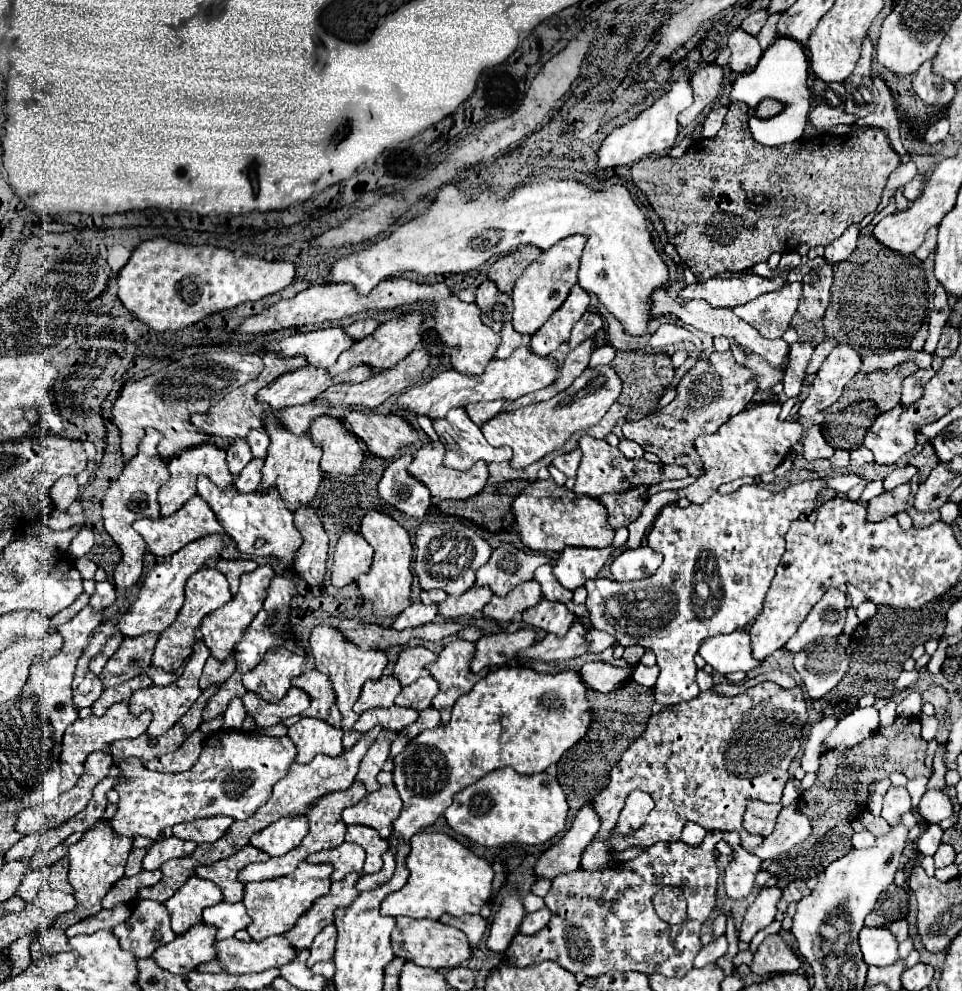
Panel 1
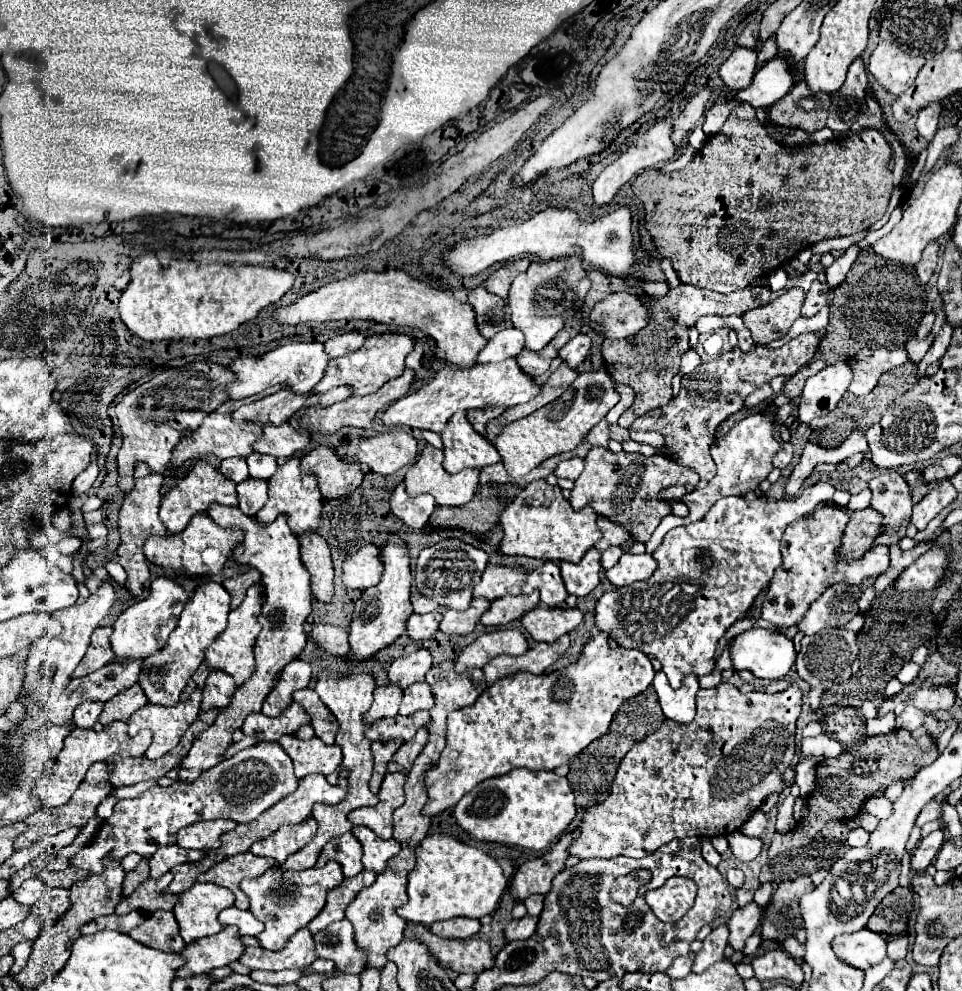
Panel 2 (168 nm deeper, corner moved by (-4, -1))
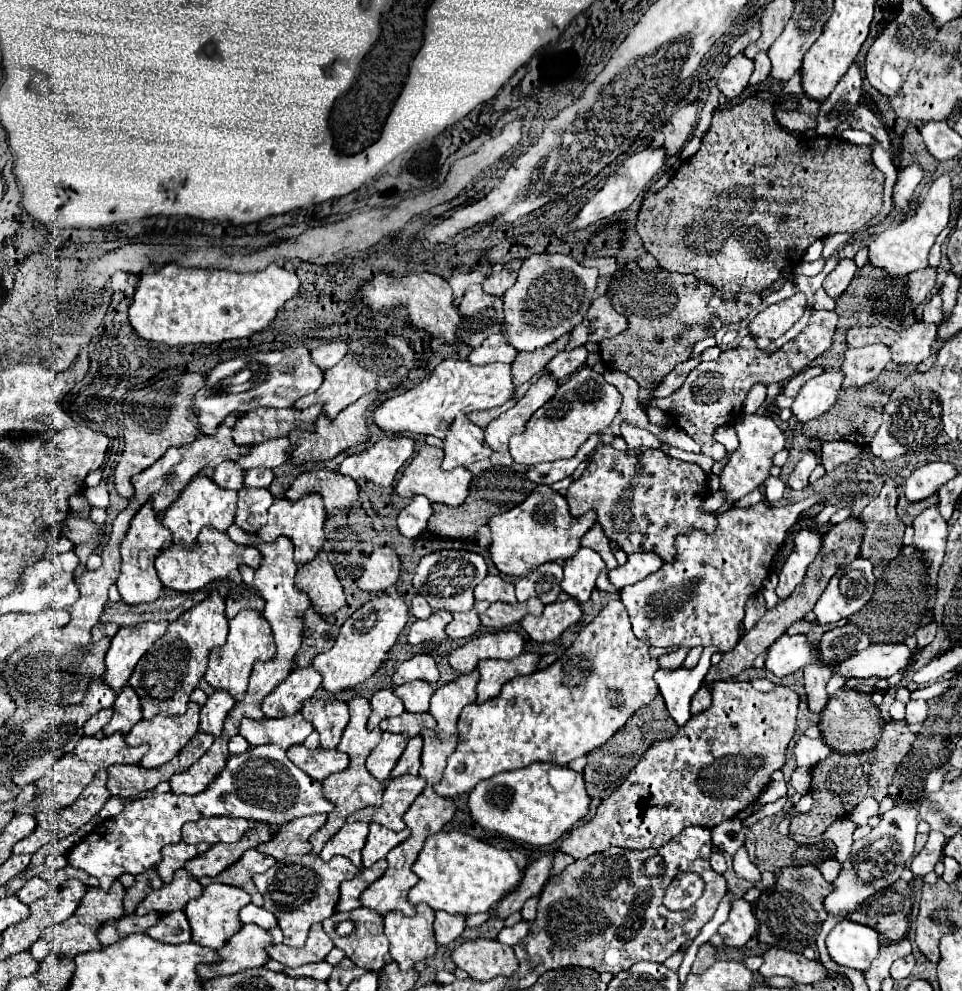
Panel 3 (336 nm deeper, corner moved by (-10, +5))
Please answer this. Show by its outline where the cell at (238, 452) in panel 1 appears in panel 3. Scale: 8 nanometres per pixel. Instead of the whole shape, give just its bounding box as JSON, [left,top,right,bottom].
[213,462,245,490]

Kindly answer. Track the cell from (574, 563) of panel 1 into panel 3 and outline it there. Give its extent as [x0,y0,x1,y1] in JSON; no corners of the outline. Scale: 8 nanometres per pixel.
[561,548,605,602]

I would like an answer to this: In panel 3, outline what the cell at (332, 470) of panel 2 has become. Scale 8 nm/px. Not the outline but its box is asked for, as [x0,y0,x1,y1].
[285,466,359,516]

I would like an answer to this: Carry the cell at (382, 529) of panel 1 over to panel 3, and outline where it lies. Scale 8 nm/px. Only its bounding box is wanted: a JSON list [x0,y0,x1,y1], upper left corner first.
[313,594,409,692]

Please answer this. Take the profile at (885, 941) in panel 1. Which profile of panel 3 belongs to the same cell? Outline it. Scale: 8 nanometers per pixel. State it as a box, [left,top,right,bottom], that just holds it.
[827,920,879,972]

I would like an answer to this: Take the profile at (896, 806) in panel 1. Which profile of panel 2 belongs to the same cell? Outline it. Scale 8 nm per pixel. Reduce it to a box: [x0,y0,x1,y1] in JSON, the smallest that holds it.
[861,798,893,818]

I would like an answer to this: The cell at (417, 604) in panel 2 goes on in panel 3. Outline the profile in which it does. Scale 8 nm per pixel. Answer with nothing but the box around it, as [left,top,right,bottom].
[411,594,433,618]

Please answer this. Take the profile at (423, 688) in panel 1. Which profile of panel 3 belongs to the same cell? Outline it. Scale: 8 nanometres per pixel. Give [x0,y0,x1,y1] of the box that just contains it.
[393,682,433,712]

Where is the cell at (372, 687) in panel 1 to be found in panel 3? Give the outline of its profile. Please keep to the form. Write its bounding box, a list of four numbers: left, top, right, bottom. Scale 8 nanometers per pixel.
[369,688,405,730]

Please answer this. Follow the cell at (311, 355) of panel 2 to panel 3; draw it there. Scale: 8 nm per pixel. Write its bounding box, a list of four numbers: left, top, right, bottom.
[195,346,323,434]

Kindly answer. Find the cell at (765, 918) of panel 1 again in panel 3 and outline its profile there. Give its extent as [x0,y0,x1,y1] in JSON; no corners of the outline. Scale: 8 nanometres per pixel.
[719,900,757,948]

